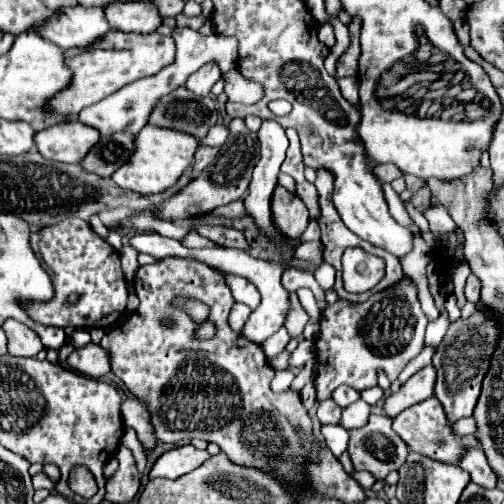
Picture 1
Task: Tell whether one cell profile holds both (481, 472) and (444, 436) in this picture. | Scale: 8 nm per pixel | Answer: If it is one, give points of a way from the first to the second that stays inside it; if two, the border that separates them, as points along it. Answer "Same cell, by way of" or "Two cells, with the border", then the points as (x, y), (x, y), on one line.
Two cells, with the border (459, 465), (459, 461), (463, 458), (463, 455), (465, 454), (465, 451), (467, 451), (467, 449), (480, 447)

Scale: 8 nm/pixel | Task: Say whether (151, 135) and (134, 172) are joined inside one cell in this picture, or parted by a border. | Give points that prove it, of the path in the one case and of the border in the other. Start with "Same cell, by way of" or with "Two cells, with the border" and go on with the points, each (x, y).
Same cell, by way of (138, 164)

